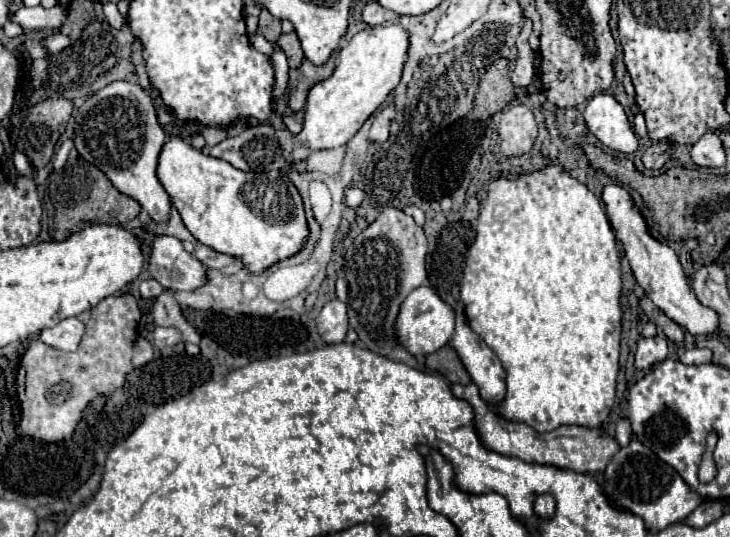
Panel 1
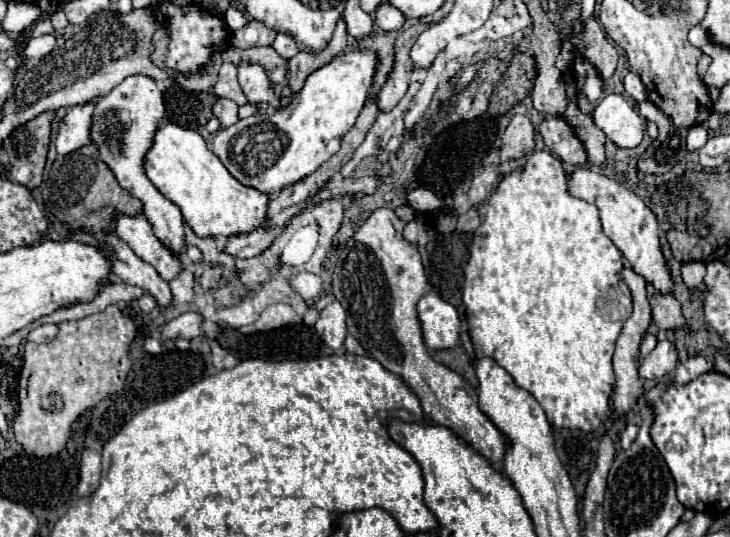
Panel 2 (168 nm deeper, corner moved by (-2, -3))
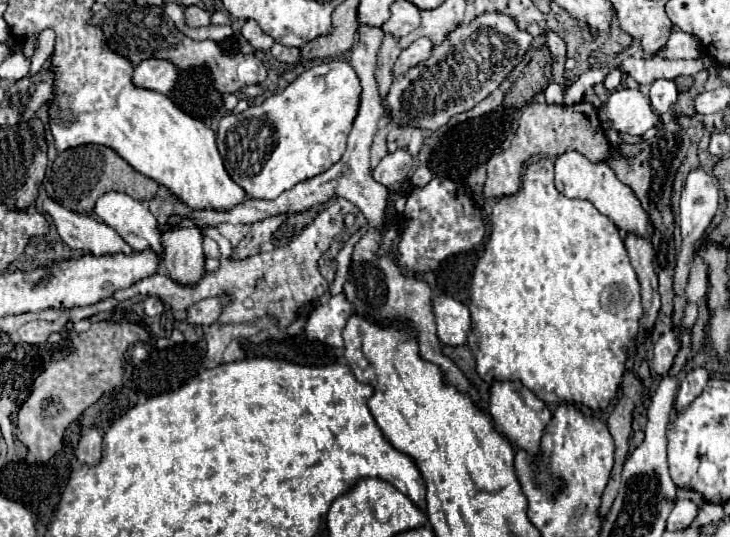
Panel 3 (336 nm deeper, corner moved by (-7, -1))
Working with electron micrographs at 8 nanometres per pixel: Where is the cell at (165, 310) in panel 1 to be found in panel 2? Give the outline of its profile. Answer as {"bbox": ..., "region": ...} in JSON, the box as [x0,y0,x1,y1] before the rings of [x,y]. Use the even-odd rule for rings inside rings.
{"bbox":[106,234,174,308],"region":[[[108,234],[106,246],[112,250],[112,264],[114,264],[112,270],[122,282],[134,284],[134,286],[150,292],[160,308],[172,306],[174,298],[172,298],[168,282],[162,280],[150,264],[146,264],[138,256],[134,256],[134,252],[116,234]]]}

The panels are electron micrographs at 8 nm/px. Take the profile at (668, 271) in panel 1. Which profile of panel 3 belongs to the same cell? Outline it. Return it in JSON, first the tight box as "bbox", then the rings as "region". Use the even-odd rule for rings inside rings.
{"bbox":[555,150,651,236],"region":[[[577,150],[563,152],[555,160],[555,188],[569,198],[583,198],[583,200],[593,202],[593,206],[601,214],[609,216],[619,230],[633,232],[639,236],[651,234],[651,222],[647,222],[647,212],[639,206],[639,200],[635,198],[633,190],[625,186],[623,182],[619,182],[615,172],[605,162],[593,164]]]}

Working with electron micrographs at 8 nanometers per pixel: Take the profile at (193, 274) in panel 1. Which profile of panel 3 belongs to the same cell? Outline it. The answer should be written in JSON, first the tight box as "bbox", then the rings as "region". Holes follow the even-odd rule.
{"bbox":[93,192,163,254],"region":[[[107,192],[97,200],[93,212],[101,222],[111,226],[133,250],[151,248],[157,254],[163,254],[157,220],[147,210],[145,202],[139,202],[123,192]]]}

